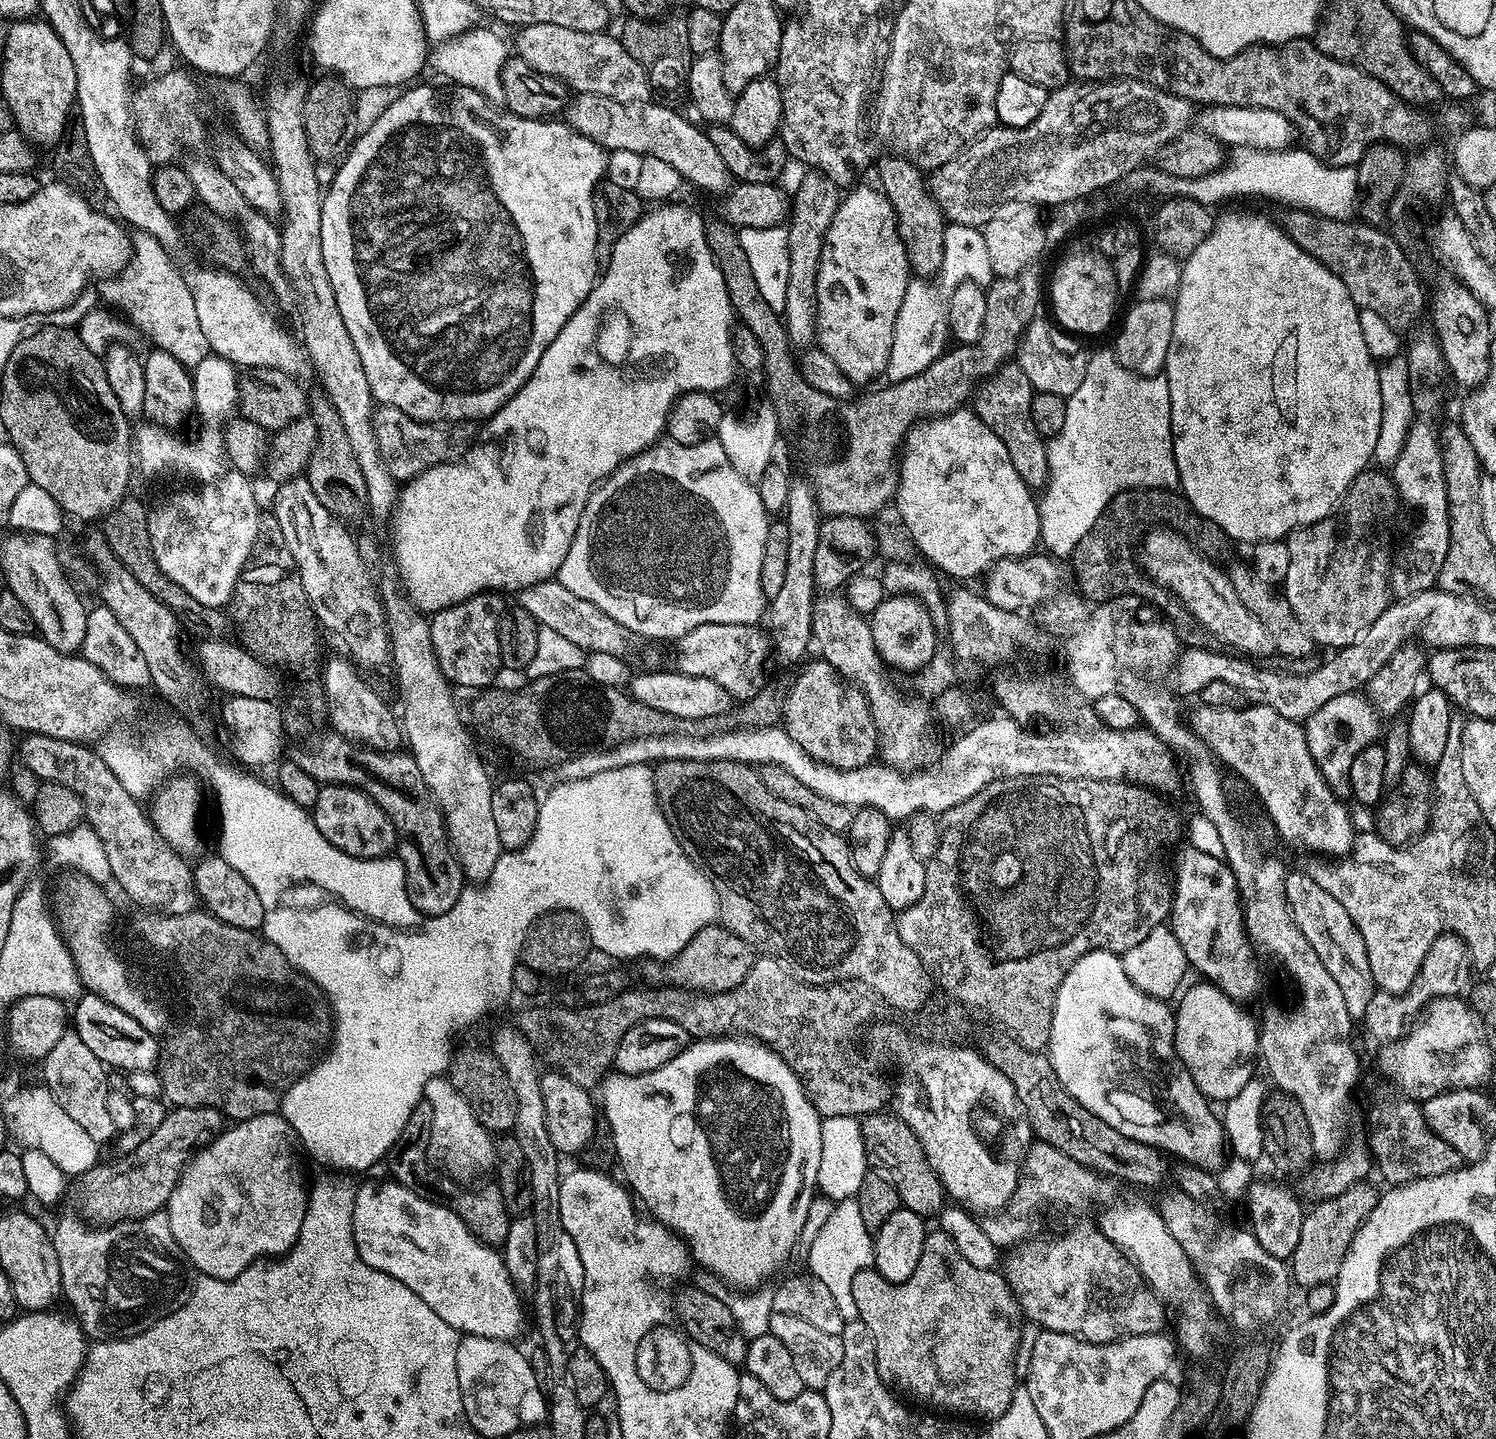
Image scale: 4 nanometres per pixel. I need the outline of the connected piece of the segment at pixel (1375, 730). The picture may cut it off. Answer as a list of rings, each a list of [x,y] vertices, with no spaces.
[[[1347,692],[1338,694],[1338,698],[1330,698],[1326,706],[1314,710],[1314,714],[1310,714],[1307,720],[1303,721],[1306,746],[1310,746],[1310,754],[1318,770],[1335,796],[1351,797],[1350,766],[1360,751],[1366,750],[1366,746],[1381,739],[1380,724],[1382,724],[1381,717],[1377,716],[1367,695],[1360,692]]]

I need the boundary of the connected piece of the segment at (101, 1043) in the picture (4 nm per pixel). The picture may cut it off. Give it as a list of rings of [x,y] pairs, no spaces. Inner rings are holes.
[[[95,994],[81,995],[75,1001],[76,1013],[71,1013],[70,1020],[76,1028],[74,1034],[86,1042],[87,1049],[100,1059],[109,1069],[121,1068],[124,1074],[130,1072],[150,1072],[157,1067],[162,1051],[162,1044],[155,1035],[123,1013],[118,1006],[111,1005],[105,998]]]

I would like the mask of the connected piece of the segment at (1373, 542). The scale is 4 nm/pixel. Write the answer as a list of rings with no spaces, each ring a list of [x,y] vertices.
[[[1366,470],[1362,474],[1358,474],[1358,478],[1354,478],[1354,482],[1348,487],[1348,492],[1344,495],[1344,499],[1340,501],[1336,511],[1331,516],[1322,518],[1313,524],[1307,524],[1305,528],[1297,528],[1295,532],[1290,533],[1286,537],[1286,543],[1290,550],[1290,567],[1282,585],[1283,594],[1290,602],[1294,614],[1298,614],[1298,622],[1302,622],[1302,626],[1306,626],[1313,645],[1320,646],[1320,644],[1325,644],[1328,650],[1345,648],[1347,644],[1357,640],[1371,624],[1378,622],[1378,618],[1390,606],[1388,574],[1392,571],[1392,557],[1394,555],[1394,544],[1392,548],[1392,523],[1396,520],[1398,497],[1396,494],[1396,483],[1392,480],[1391,475],[1384,470],[1372,471]]]

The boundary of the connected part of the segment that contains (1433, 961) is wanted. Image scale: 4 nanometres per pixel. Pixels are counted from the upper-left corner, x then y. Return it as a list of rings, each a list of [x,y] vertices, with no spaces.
[[[1441,938],[1436,940],[1426,954],[1426,958],[1420,964],[1418,974],[1414,982],[1405,992],[1376,991],[1374,998],[1370,1000],[1370,1006],[1362,1017],[1364,1028],[1377,1040],[1377,1045],[1383,1046],[1391,1040],[1403,1035],[1419,1017],[1425,1005],[1439,996],[1460,996],[1469,991],[1473,983],[1474,965],[1472,955],[1474,950],[1470,942],[1459,938]]]

